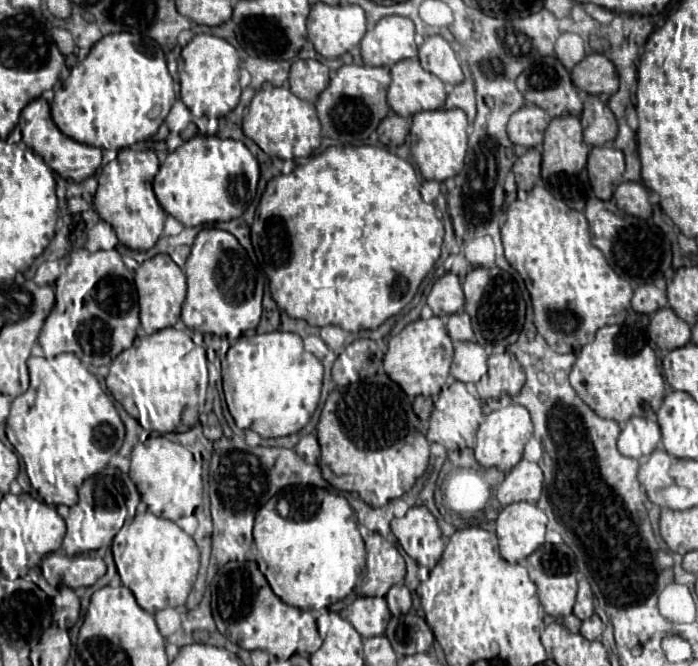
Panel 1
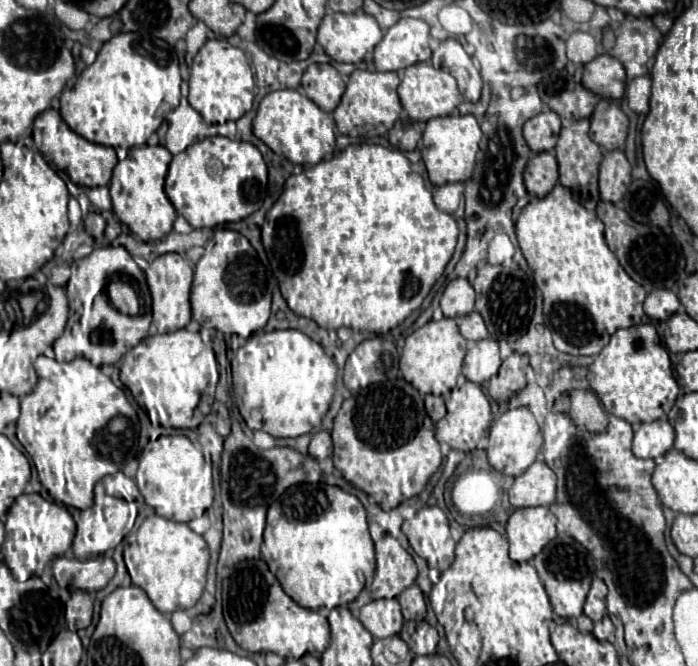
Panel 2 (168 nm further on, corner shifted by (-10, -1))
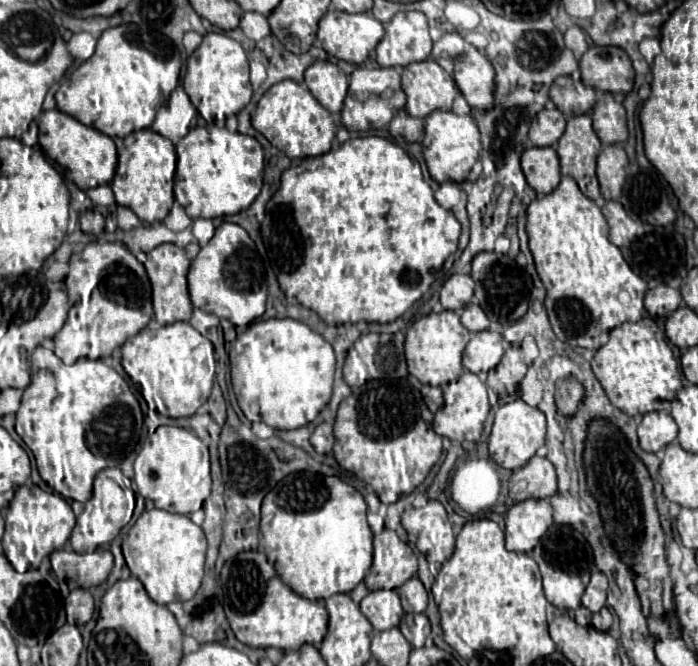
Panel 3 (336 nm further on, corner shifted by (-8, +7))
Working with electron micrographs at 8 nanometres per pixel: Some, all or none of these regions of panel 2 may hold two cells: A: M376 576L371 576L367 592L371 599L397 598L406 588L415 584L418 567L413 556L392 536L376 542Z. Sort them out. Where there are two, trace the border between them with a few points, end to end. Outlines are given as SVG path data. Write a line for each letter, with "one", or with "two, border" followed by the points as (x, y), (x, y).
A: one

